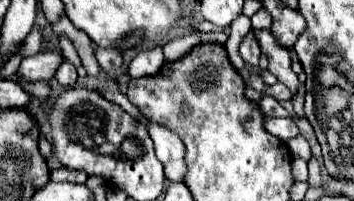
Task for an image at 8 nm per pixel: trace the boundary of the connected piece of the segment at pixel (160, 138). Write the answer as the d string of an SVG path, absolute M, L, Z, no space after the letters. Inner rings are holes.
M147 118L143 124L151 140L155 142L155 154L165 166L165 176L173 182L181 182L185 176L185 146L181 138L175 132L167 130L165 126L151 122Z

